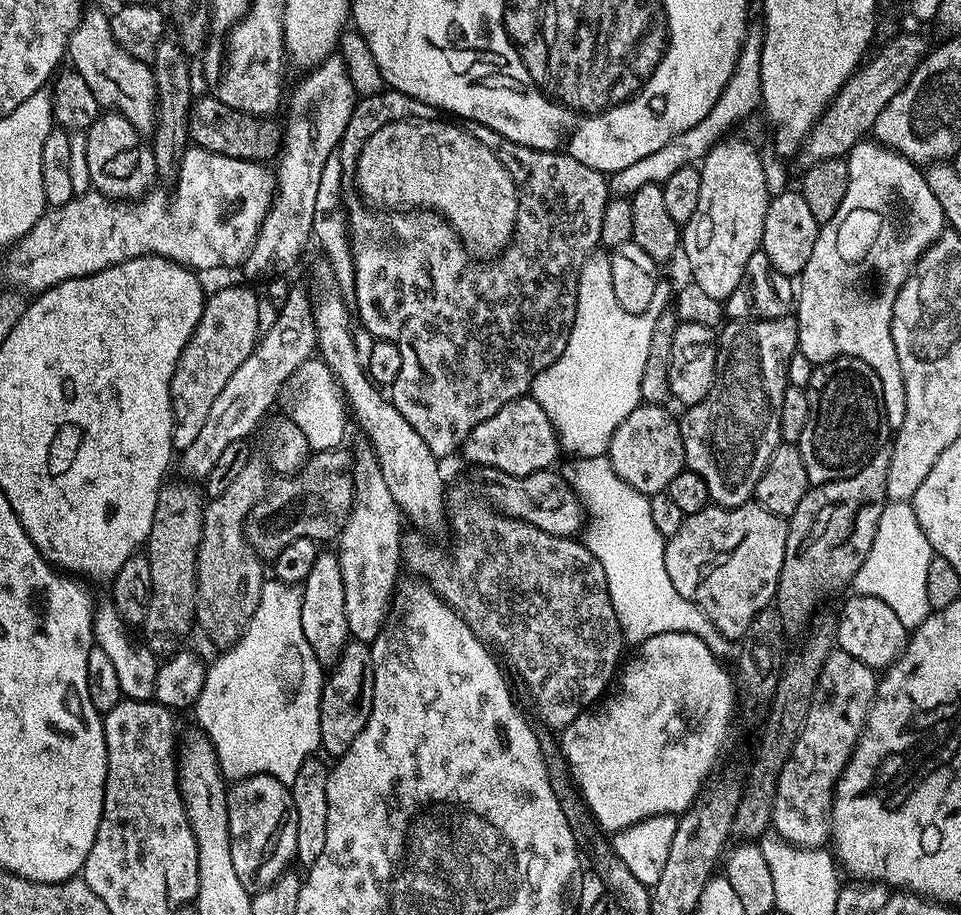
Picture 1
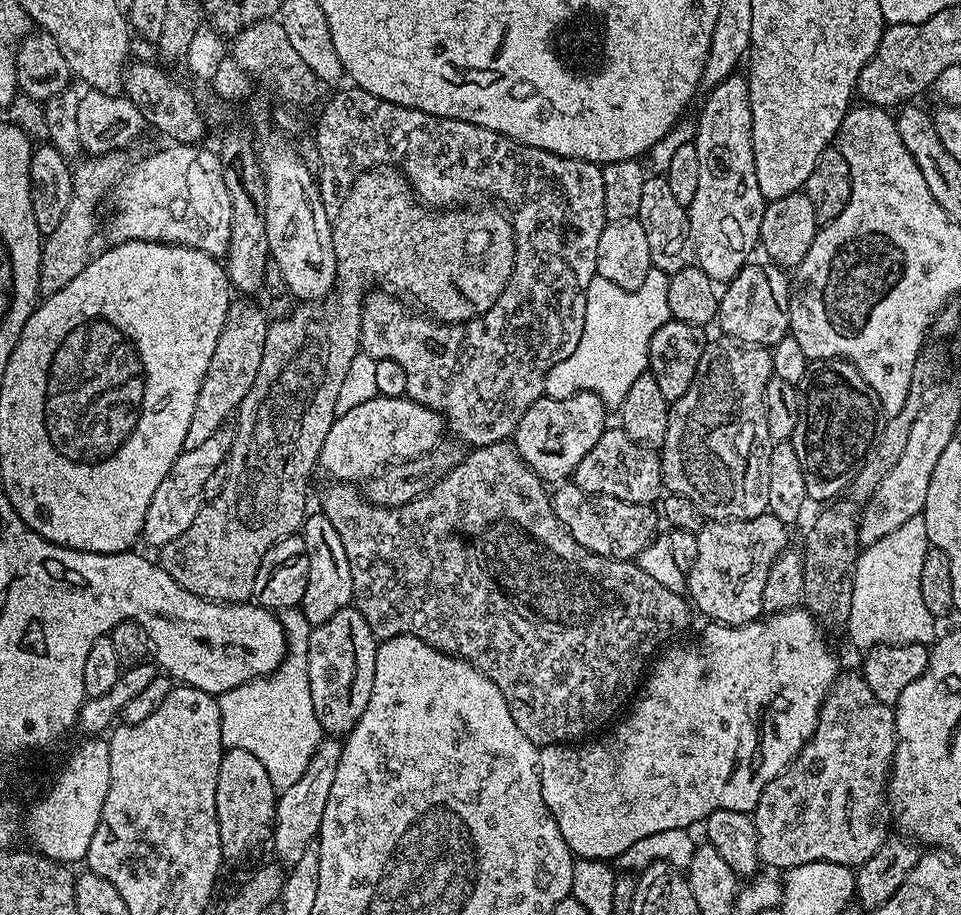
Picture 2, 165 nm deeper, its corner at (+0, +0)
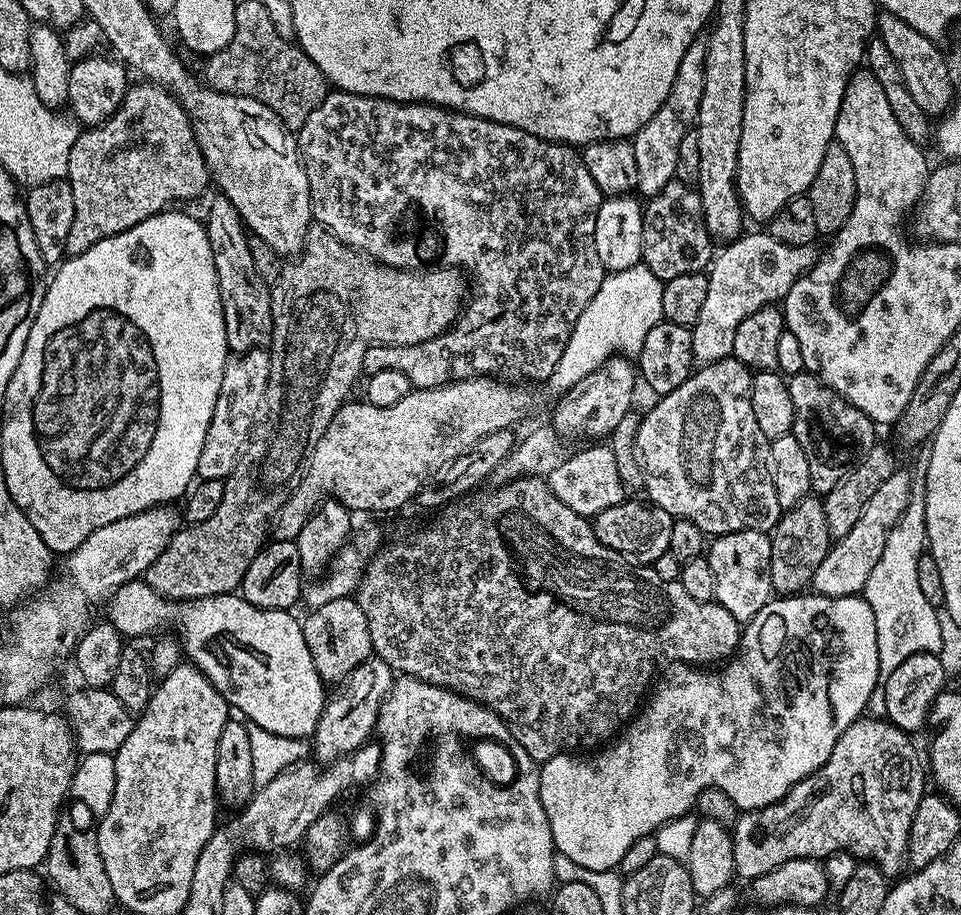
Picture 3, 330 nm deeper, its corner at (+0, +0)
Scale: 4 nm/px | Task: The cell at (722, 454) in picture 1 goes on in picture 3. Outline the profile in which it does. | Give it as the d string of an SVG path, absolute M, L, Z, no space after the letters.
M734 358L719 360L713 364L697 367L688 380L682 382L682 386L678 386L678 390L670 390L670 394L659 397L655 401L657 404L648 413L646 411L643 413L640 429L636 435L636 450L640 454L640 465L644 467L644 492L647 499L655 507L669 512L673 518L694 522L694 526L698 526L712 538L725 536L731 532L741 532L742 530L771 533L782 515L778 494L774 494L772 470L768 459L770 441L766 438L766 434L762 434L762 429L758 427L758 422L754 418L754 406L750 406L753 375L753 369L748 368Z

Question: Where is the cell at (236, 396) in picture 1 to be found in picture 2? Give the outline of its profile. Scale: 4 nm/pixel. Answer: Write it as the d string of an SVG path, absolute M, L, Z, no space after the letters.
M225 426L217 430L214 438L202 442L198 450L185 448L181 452L174 466L170 466L170 474L162 478L162 486L154 490L154 498L150 498L150 506L144 519L143 543L153 544L153 549L159 550L174 542L178 534L186 534L186 530L190 530L190 522L198 518L198 510L206 503L204 499L206 481L210 479L210 474L214 474L214 470L225 467L228 452L232 449L233 435L233 429Z

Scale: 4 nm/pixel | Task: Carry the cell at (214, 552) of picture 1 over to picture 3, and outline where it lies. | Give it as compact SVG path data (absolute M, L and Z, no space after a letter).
M313 223L312 229L308 231L308 241L304 243L304 249L301 250L299 256L289 259L283 265L281 276L276 284L271 285L270 291L272 293L272 343L270 345L272 361L270 362L270 378L268 379L266 415L259 427L248 437L243 454L238 458L238 462L234 466L234 470L228 475L227 480L224 481L222 506L218 506L218 510L214 510L214 514L212 517L206 518L206 522L189 524L176 531L171 542L166 546L166 550L162 550L162 554L158 554L158 558L154 558L154 562L147 568L142 577L144 583L149 584L158 595L172 602L191 602L207 596L226 596L239 589L241 582L246 578L246 570L250 570L250 562L254 562L254 558L264 547L266 543L264 535L267 532L269 535L270 525L280 513L280 507L288 501L290 494L294 494L294 490L298 490L298 486L304 481L304 472L308 469L308 461L312 456L314 446L318 446L318 438L322 438L322 434L326 434L326 430L332 425L334 414L351 397L348 395L351 394L356 379L359 378L360 372L365 371L366 350L382 344L391 344L394 348L414 346L449 331L460 319L466 307L466 297L470 292L470 284L463 271L451 266L432 266L427 270L405 270L390 268L387 264L375 263L369 257L357 252L355 248L349 248L347 244L343 244L334 233L322 227L321 224Z

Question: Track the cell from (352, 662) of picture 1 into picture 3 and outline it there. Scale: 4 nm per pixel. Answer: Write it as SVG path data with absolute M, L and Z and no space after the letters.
M352 596L334 598L334 602L326 602L326 606L313 608L307 614L308 617L303 617L302 627L306 646L310 646L310 658L314 658L314 666L325 685L339 685L373 655L366 614L362 614L362 606Z

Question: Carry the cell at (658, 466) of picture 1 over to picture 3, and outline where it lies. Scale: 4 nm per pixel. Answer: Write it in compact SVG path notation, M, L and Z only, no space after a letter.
M604 442L593 444L596 444L593 448L584 448L573 456L565 455L560 465L546 477L556 498L561 499L565 506L570 506L574 514L589 518L595 518L602 510L610 510L610 506L623 504L626 499L626 489L614 450Z

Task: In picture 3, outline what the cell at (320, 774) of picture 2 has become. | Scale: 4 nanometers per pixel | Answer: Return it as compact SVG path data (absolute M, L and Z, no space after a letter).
M377 656L360 663L353 670L340 691L334 698L325 701L322 714L315 726L315 733L310 738L313 759L320 765L332 764L367 743L375 733L378 714L382 702L392 692L396 676L392 668Z

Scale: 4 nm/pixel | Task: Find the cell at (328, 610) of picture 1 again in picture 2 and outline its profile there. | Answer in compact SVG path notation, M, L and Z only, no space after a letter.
M322 514L309 515L305 519L302 525L302 535L306 542L306 554L308 555L308 577L302 611L308 623L315 626L334 618L338 610L347 608L353 603L350 558L346 558L346 549L342 547L342 538L338 538L338 530L334 530L330 518Z

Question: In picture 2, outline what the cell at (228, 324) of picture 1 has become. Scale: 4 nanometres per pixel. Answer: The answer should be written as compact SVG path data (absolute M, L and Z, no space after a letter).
M236 299L229 303L228 317L222 326L218 346L214 346L214 358L210 358L206 378L202 378L202 390L198 390L198 402L194 402L194 415L190 418L184 443L184 447L190 450L198 450L202 442L214 438L217 430L225 427L237 415L242 398L246 398L262 362L269 317L264 317L263 310L248 301L251 299Z

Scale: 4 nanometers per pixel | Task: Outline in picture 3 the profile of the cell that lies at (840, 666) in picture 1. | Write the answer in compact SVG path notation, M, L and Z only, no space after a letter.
M857 718L845 730L842 738L838 738L838 742L834 742L834 750L830 750L830 758L826 758L824 765L816 768L814 774L802 778L802 782L794 785L778 803L771 804L765 808L754 808L738 816L735 827L731 829L731 833L732 845L734 846L734 866L736 867L736 876L739 879L744 879L744 882L751 882L754 878L758 878L762 874L766 874L770 870L774 870L791 860L797 860L798 858L810 858L811 860L827 858L833 856L835 852L849 852L860 862L871 861L873 864L876 864L878 870L887 878L899 877L905 871L903 868L904 866L906 868L906 861L909 859L908 839L910 838L911 822L914 819L918 804L926 795L926 788L924 788L924 780L926 784L926 768L922 763L921 749L919 752L916 749L915 742L912 741L915 739L909 733L903 732L898 726L891 724L888 719L879 719L864 720L864 718Z

